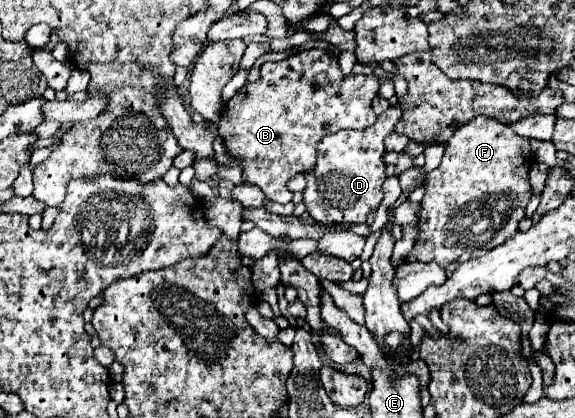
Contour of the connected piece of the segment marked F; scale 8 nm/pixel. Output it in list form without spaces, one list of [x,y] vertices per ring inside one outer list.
[[[476,116],[472,124],[464,124],[464,128],[458,128],[454,136],[446,142],[446,152],[442,156],[440,166],[434,168],[424,182],[426,196],[422,200],[422,210],[418,216],[420,234],[408,256],[422,262],[436,262],[446,268],[476,250],[488,252],[504,244],[504,240],[516,234],[518,222],[526,216],[526,206],[532,198],[532,186],[528,182],[530,166],[530,140],[516,136],[506,124],[488,116]]]

